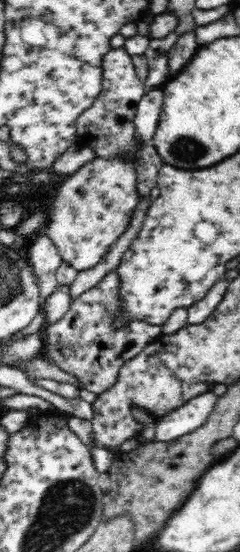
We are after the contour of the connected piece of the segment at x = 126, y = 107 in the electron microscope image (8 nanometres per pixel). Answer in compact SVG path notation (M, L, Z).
M112 48L103 57L103 87L89 109L77 117L76 145L95 150L97 157L104 159L129 159L135 151L134 117L137 104L145 95L147 87L135 72L135 64L125 48Z

